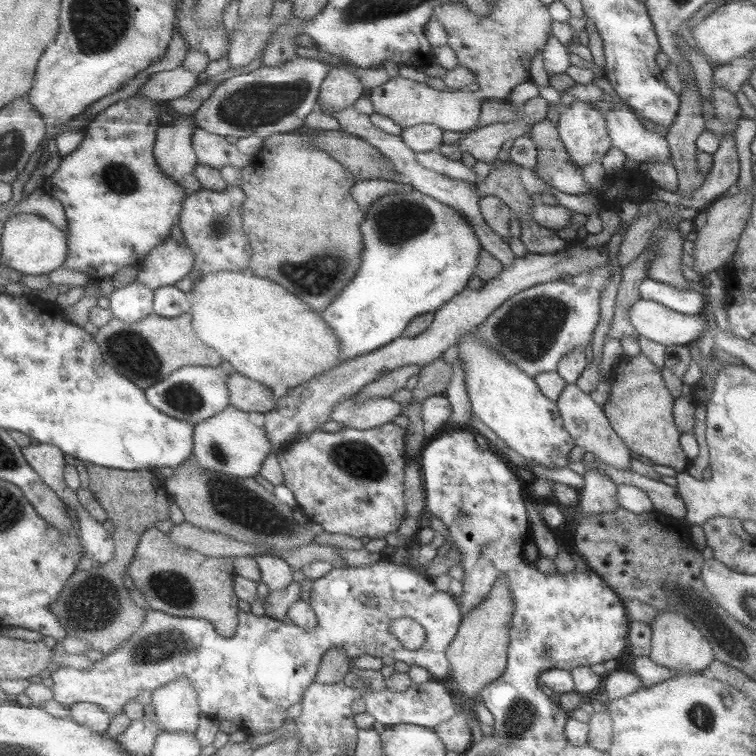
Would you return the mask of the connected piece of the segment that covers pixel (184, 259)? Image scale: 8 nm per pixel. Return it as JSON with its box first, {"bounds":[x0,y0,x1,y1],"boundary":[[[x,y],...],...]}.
{"bounds":[137,238,194,291],"boundary":[[[169,238],[167,243],[157,246],[141,264],[137,280],[154,291],[183,280],[194,265],[194,254],[189,246],[185,241],[177,244]]]}

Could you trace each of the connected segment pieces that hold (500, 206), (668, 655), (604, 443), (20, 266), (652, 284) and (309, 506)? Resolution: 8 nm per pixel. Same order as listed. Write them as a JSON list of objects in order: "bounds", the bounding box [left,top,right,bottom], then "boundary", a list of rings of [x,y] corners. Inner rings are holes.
[{"bounds":[478,195,513,243],"boundary":[[[493,195],[478,197],[478,207],[486,225],[507,243],[509,218],[513,215],[510,208],[500,198]]]},{"bounds":[648,610,713,673],"boundary":[[[660,610],[649,626],[651,639],[648,658],[651,662],[665,666],[669,670],[675,670],[675,672],[694,671],[700,673],[705,673],[707,666],[713,662],[713,651],[711,651],[708,640],[683,614]]]},{"bounds":[555,383,631,471],"boundary":[[[569,383],[563,386],[563,390],[561,390],[561,394],[559,394],[555,403],[562,418],[564,429],[571,435],[579,448],[582,448],[584,452],[591,452],[597,460],[628,471],[628,462],[631,458],[629,449],[611,428],[601,405],[598,405],[587,393],[581,392],[575,384]]]},{"bounds":[1,213,69,274],"boundary":[[[35,213],[10,217],[2,231],[1,262],[25,274],[49,274],[64,266],[68,257],[69,240],[66,232],[54,222]]]},{"bounds":[638,277,707,314],"boundary":[[[645,277],[639,283],[638,293],[641,299],[654,300],[683,314],[702,313],[703,302],[707,300],[707,297],[693,289],[679,290],[649,277]]]},{"bounds":[278,422,407,539],"boundary":[[[395,422],[368,429],[345,426],[336,432],[324,432],[323,429],[313,431],[307,437],[291,443],[286,449],[278,452],[284,470],[284,484],[293,492],[298,507],[309,521],[320,524],[326,532],[347,534],[359,539],[363,536],[386,538],[387,535],[399,531],[407,517],[407,431]]]}]

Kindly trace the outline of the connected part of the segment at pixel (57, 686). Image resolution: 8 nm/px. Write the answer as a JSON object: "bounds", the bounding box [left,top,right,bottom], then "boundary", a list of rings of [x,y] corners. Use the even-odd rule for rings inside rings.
{"bounds":[52,560,462,737],"boundary":[[[381,560],[371,566],[357,566],[334,569],[315,579],[310,591],[310,603],[318,616],[319,625],[315,631],[307,631],[294,624],[285,624],[269,616],[257,616],[253,612],[241,610],[239,629],[235,636],[227,638],[215,629],[215,624],[205,618],[179,617],[161,611],[147,610],[147,621],[139,633],[125,642],[121,649],[110,653],[105,660],[92,662],[89,670],[77,670],[75,666],[60,667],[53,671],[52,689],[54,700],[70,708],[77,703],[92,702],[103,706],[112,717],[121,714],[121,708],[134,698],[137,700],[140,690],[153,692],[160,686],[173,682],[177,678],[189,679],[200,696],[203,713],[217,721],[229,721],[251,737],[255,734],[267,734],[285,724],[289,708],[297,702],[303,702],[307,689],[316,681],[321,657],[331,648],[345,648],[349,662],[369,655],[381,658],[390,656],[408,666],[421,666],[431,674],[433,680],[445,678],[450,673],[446,650],[454,640],[462,624],[462,611],[449,592],[443,593],[435,588],[427,577],[411,568],[407,562],[395,564],[391,560]],[[408,617],[418,622],[425,629],[425,639],[421,650],[407,650],[391,632],[391,622]]]}

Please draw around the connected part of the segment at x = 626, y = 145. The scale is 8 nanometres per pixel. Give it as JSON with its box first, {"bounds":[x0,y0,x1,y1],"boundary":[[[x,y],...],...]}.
{"bounds":[603,103,669,163],"boundary":[[[610,103],[613,107],[603,118],[611,147],[637,163],[669,163],[669,148],[664,136],[659,131],[645,130],[629,106]]]}

